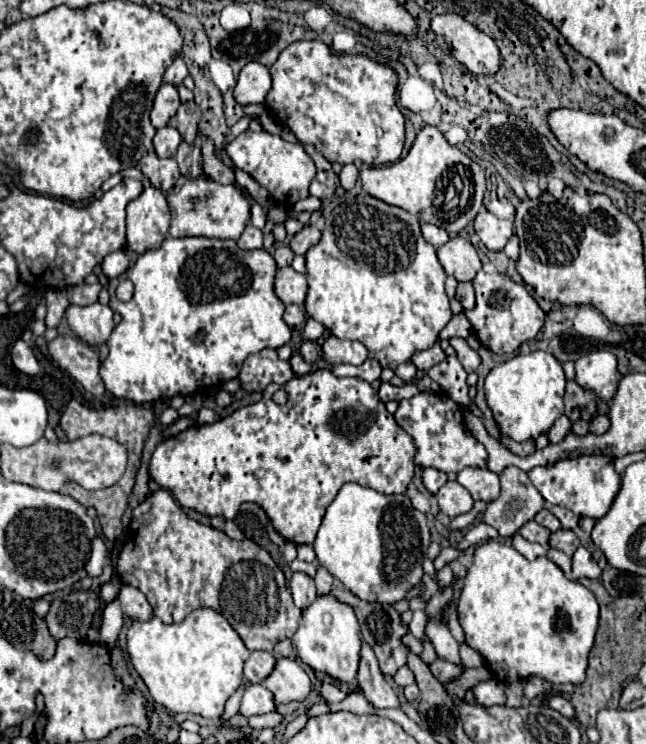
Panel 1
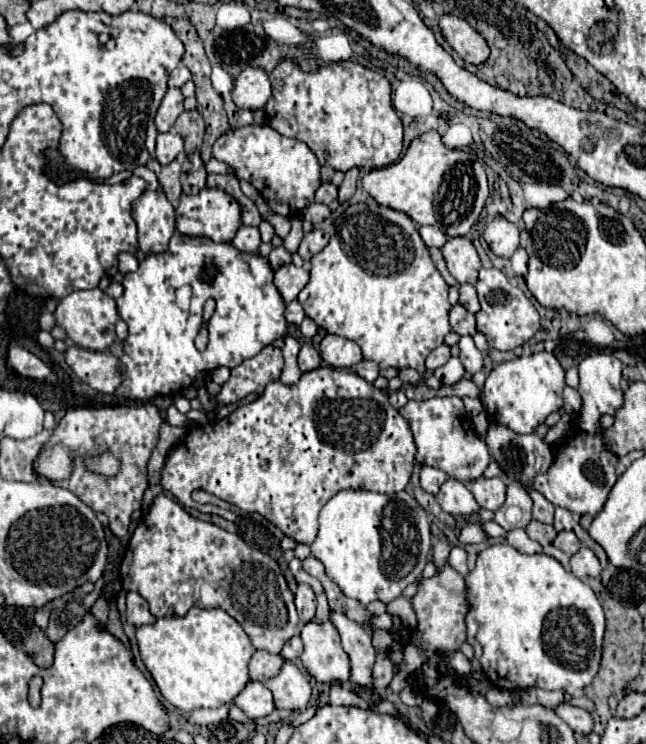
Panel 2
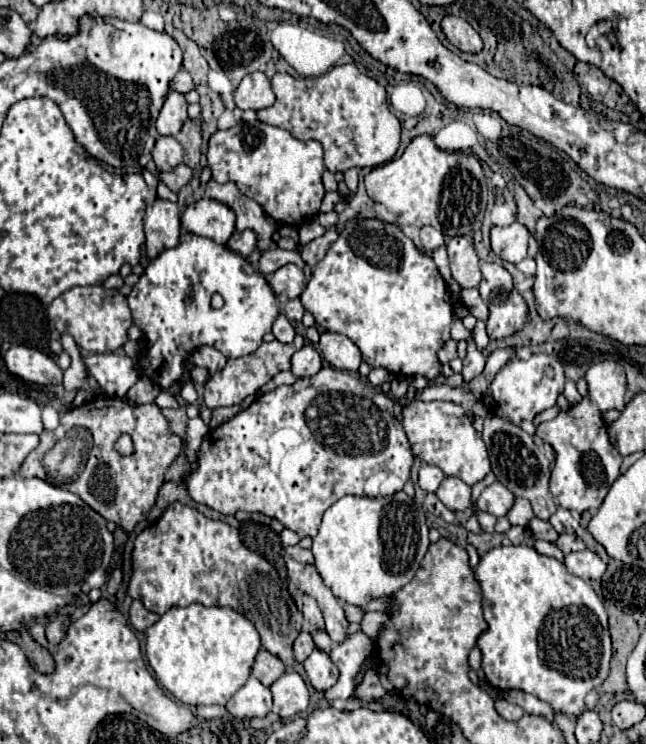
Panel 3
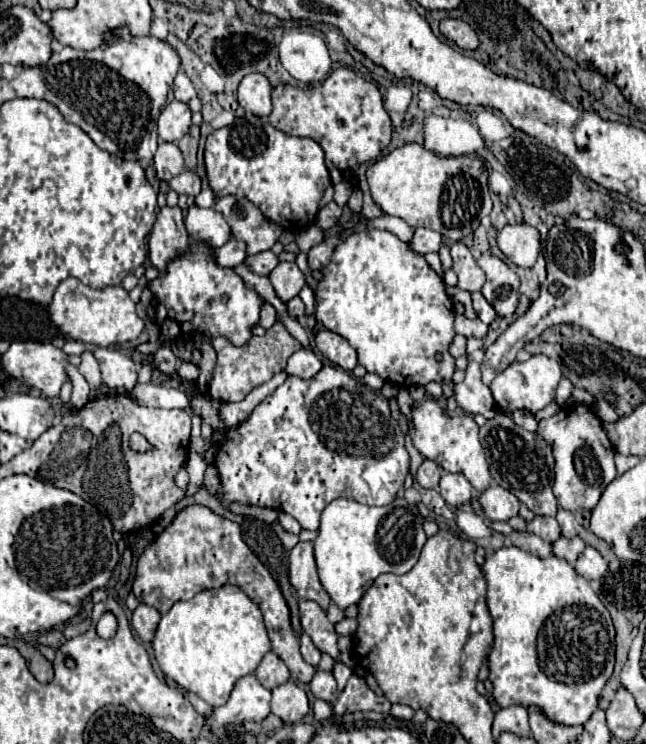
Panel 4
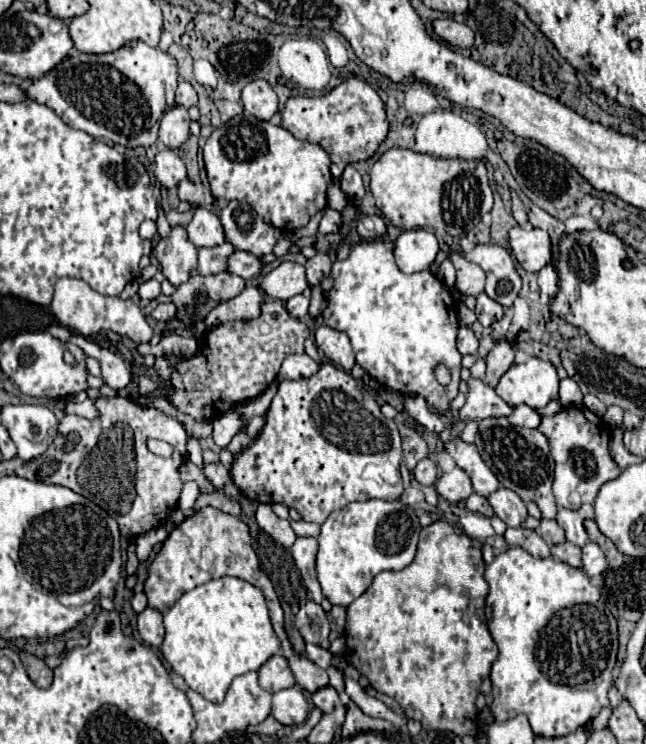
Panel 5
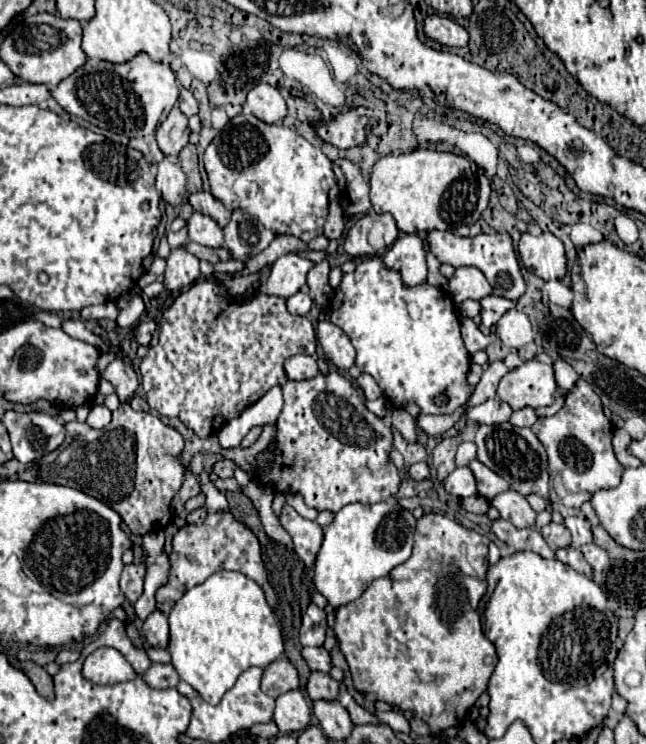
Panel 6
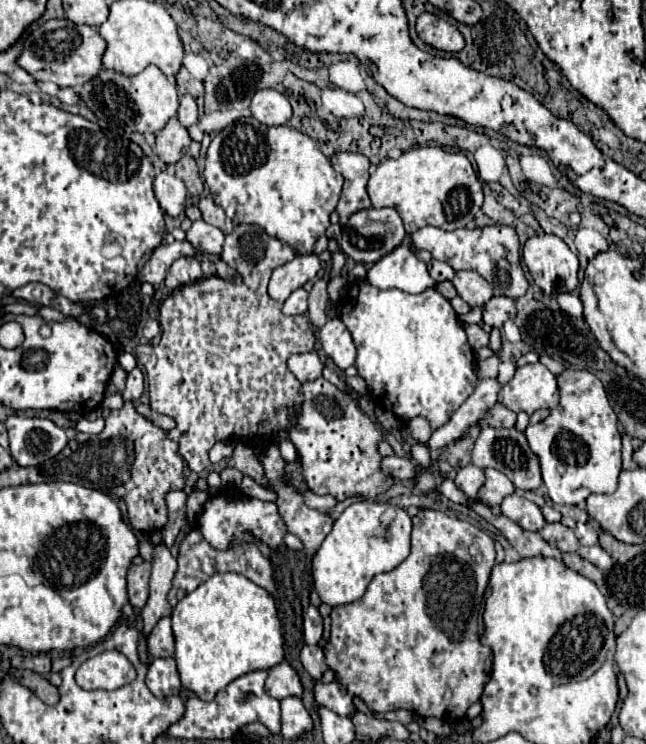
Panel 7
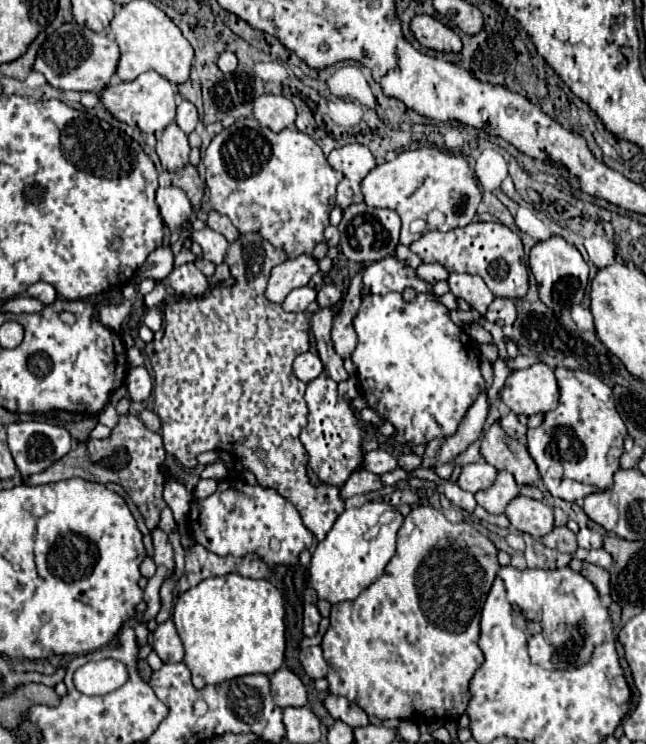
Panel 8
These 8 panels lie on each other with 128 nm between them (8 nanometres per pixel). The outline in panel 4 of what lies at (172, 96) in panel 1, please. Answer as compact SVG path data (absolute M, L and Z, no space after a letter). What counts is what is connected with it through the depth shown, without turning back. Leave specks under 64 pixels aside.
M172 100L158 118L158 136L164 142L178 142L190 128L190 108L184 102Z

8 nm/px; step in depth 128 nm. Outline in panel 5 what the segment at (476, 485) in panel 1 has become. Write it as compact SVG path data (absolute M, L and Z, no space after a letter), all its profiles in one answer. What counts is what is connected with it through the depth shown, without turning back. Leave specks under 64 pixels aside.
M500 488L494 494L490 494L488 502L494 508L496 516L500 516L508 526L518 528L528 518L526 504L522 502L522 498L516 492L512 492L508 488Z

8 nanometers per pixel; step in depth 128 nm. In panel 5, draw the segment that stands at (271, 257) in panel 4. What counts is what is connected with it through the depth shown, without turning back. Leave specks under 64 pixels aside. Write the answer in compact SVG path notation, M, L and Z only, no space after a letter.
M234 250L228 256L226 264L228 264L226 270L230 274L236 274L236 276L240 276L244 280L252 280L252 278L260 276L260 268L262 268L258 256L250 254L250 252L242 252L242 250Z

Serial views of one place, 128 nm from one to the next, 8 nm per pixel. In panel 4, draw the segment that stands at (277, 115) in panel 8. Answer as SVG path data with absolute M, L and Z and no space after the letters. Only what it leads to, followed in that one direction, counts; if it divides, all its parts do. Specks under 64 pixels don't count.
M248 74L238 86L238 104L254 116L268 116L272 112L270 94L272 86L264 74Z

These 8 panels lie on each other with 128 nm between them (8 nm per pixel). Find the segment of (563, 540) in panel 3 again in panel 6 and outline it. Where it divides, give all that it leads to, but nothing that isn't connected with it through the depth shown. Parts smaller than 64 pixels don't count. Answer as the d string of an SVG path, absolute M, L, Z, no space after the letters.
M572 546L570 548L560 548L560 550L556 550L556 558L560 562L564 562L566 566L574 568L576 572L592 578L592 566L584 560L584 556L582 556L582 552L578 548L572 548Z

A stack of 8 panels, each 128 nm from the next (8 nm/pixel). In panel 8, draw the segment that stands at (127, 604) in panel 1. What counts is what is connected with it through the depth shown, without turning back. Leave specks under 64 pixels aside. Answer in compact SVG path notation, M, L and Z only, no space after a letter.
M172 618L162 622L154 632L154 652L160 656L164 664L168 662L182 662L184 658L184 646L182 640L174 628Z

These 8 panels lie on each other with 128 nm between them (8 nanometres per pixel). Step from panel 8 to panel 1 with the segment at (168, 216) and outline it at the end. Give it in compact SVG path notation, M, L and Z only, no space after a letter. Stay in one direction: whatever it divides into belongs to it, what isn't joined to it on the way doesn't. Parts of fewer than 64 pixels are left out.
M164 126L164 128L156 130L154 150L160 158L170 158L170 156L176 154L180 142L182 142L180 132L176 132L176 128L172 128L172 126Z

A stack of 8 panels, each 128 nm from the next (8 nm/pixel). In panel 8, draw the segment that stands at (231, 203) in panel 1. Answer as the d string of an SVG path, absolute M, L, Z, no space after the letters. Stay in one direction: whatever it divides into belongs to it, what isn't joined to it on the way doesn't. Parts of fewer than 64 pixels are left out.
M204 228L198 232L192 232L192 240L202 246L202 258L214 262L216 266L224 262L226 250L228 250L228 240L222 234L218 234L210 228Z

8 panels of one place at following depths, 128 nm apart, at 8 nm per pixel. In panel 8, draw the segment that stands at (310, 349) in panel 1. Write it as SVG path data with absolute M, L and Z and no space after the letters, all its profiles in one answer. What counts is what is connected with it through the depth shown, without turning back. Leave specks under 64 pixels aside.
M304 352L294 360L294 374L302 380L302 382L310 382L314 378L318 378L322 374L322 360L318 358L318 354L312 352Z

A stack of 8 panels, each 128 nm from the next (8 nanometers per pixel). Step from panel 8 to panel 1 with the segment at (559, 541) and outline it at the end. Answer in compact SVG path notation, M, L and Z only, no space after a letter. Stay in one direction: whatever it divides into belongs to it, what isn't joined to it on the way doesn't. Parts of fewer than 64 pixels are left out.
M530 520L530 522L526 522L526 524L520 528L518 534L522 534L528 542L538 542L538 544L542 544L542 546L548 546L548 538L550 538L552 532L550 532L548 528L544 528L544 526L536 524L534 520Z

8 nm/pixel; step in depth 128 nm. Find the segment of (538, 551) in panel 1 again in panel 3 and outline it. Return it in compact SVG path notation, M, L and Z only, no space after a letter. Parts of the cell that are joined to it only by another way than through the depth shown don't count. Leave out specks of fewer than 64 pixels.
M512 526L512 530L508 530L506 536L510 538L512 544L528 544L528 546L534 544L534 538L528 532L528 528L522 528L522 526Z

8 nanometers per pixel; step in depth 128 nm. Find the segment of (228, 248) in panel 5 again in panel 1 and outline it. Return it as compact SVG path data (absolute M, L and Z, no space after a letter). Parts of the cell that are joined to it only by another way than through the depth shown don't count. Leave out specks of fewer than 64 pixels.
M252 224L246 226L246 230L242 232L240 240L238 240L238 246L244 248L244 250L254 250L254 248L262 248L262 230L254 228Z

